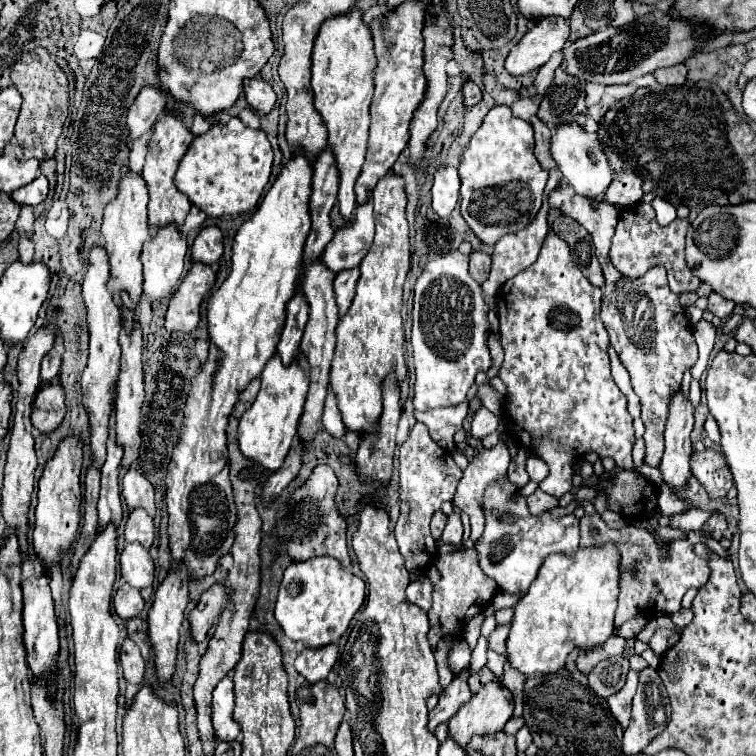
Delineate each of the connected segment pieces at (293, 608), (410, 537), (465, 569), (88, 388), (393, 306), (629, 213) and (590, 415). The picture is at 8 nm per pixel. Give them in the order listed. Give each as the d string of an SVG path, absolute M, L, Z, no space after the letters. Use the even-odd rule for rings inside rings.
M312 557L306 561L290 563L284 571L284 579L280 583L278 599L276 599L276 621L282 625L286 637L294 641L302 641L306 647L296 657L296 671L304 675L308 683L316 683L328 677L330 669L338 659L338 647L330 645L336 643L350 625L350 619L364 603L366 585L354 573L342 569L336 559L330 557Z
M416 423L412 427L410 437L398 451L398 461L400 461L400 517L396 521L396 541L400 553L406 559L406 569L426 571L436 557L436 541L430 537L430 519L442 507L442 503L452 501L462 471L454 463L452 455L430 437L424 423Z
M468 547L462 553L446 553L438 555L436 567L442 575L440 583L434 585L434 595L432 595L432 609L428 611L430 617L430 631L428 631L428 641L432 645L436 663L438 663L438 673L440 673L440 685L448 687L450 681L454 679L454 673L450 671L448 657L452 651L452 645L462 641L464 627L474 617L476 613L482 611L480 605L488 603L492 599L492 593L498 591L496 583L482 571L478 565L478 551L474 547Z
M94 245L90 249L88 257L88 273L82 283L82 297L88 309L88 327L90 327L90 357L88 365L82 373L82 395L84 395L84 407L90 415L90 427L92 427L92 453L94 463L102 465L106 459L106 439L108 439L108 419L110 419L110 405L112 405L112 387L120 373L120 345L118 345L118 333L120 333L120 311L114 303L114 297L110 295L106 283L110 279L110 261L108 253L102 245Z
M388 171L374 189L374 219L376 219L376 237L360 263L360 279L356 285L356 297L346 313L338 321L336 327L336 351L330 369L330 385L338 397L338 409L342 411L342 419L348 429L368 433L376 429L378 417L382 413L382 397L380 397L380 383L388 373L396 373L398 381L406 375L406 357L404 357L404 327L402 327L402 289L406 275L410 271L410 229L406 221L406 191L404 191L404 177Z
M634 203L630 207L624 207L618 217L616 225L616 235L612 239L610 247L610 261L614 267L624 273L630 279L642 277L650 267L662 265L668 271L668 285L674 293L684 293L684 291L696 291L700 285L700 279L692 275L684 261L684 237L688 231L688 219L676 219L674 223L660 227L656 223L656 215L652 205L648 203Z
M552 231L546 235L538 259L528 269L506 281L496 295L500 343L504 347L504 363L498 377L508 391L502 403L502 419L506 429L520 445L548 463L550 473L540 483L540 489L556 499L572 489L574 463L586 453L612 457L618 467L634 469L632 417L626 409L626 397L610 375L610 337L600 319L600 299L602 289L592 285L582 275L572 261L568 243Z

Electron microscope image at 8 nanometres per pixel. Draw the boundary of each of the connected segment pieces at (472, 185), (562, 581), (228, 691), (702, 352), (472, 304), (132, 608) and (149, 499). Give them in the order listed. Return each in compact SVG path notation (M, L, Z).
M496 105L488 111L462 155L458 173L462 179L462 217L474 235L486 245L496 245L502 235L524 229L530 221L534 221L542 207L548 173L534 157L534 129L528 121L514 117L506 105Z
M614 545L604 547L592 547L592 549L578 549L574 555L564 557L554 553L552 557L546 557L538 577L526 591L526 595L516 603L514 607L514 619L510 627L510 635L506 639L506 659L512 669L530 675L548 675L556 673L566 665L566 657L574 647L582 651L592 651L594 647L600 647L612 633L614 633L614 611L616 611L616 599L618 599L618 563L620 553Z
M224 677L216 685L212 699L212 725L220 741L234 741L240 735L240 725L234 721L232 711L234 711L234 685L232 677Z
M701 319L693 326L692 331L698 345L698 359L691 368L691 375L693 379L700 380L707 369L709 356L715 344L716 328L711 322Z
M460 251L446 253L434 261L430 261L422 275L414 285L414 327L412 327L412 357L416 367L416 381L414 381L414 409L426 411L436 407L452 407L466 399L468 389L474 383L478 371L486 371L490 367L490 353L486 347L484 333L488 331L488 305L482 299L480 285L468 273L470 255L462 255Z
M124 583L118 587L114 595L114 609L122 619L130 619L130 617L136 617L144 609L144 599L138 589Z
M130 469L124 475L124 479L122 479L122 495L124 495L124 499L126 499L130 509L142 507L154 517L154 513L156 513L154 485L140 471Z

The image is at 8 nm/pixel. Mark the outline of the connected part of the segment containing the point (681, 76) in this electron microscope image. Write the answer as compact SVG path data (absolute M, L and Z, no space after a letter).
M678 63L678 65L672 65L670 69L658 69L654 71L654 77L660 85L682 85L686 81L686 65L684 63Z

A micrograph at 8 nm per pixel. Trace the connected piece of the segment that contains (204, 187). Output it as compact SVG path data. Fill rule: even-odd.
M238 117L228 123L214 123L210 131L198 135L186 157L176 171L176 187L184 193L200 211L210 217L236 215L252 211L270 179L272 173L272 147L264 131L248 129Z

